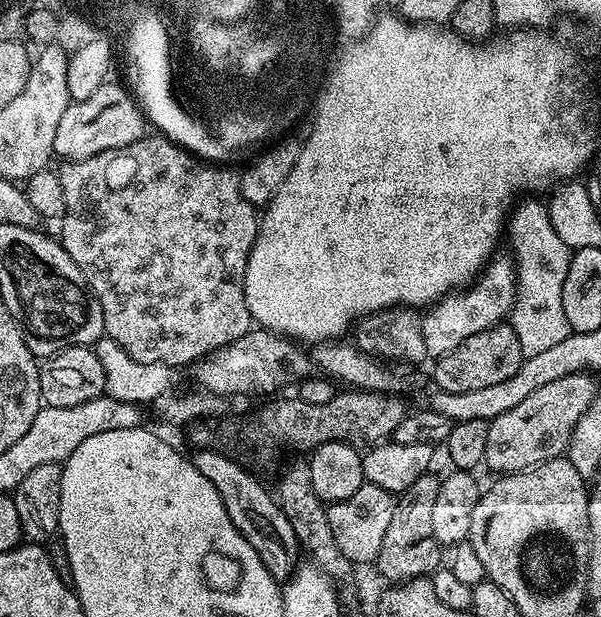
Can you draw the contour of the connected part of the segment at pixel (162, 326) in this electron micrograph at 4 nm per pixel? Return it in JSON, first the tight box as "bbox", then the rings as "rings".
{"bbox":[58,136,258,368],"rings":[[[145,136],[129,146],[98,152],[98,156],[90,156],[86,160],[64,162],[61,165],[62,168],[59,167],[62,197],[66,199],[66,208],[64,217],[58,222],[60,226],[58,241],[70,256],[70,260],[78,264],[88,289],[98,300],[102,308],[105,335],[113,338],[125,350],[127,356],[141,361],[142,364],[180,368],[187,362],[199,363],[215,350],[221,350],[223,346],[228,346],[234,340],[246,336],[248,331],[253,329],[254,323],[250,316],[250,308],[246,308],[244,299],[244,277],[246,276],[246,264],[250,260],[250,248],[254,246],[256,239],[258,210],[257,207],[247,202],[245,196],[242,196],[239,177],[235,173],[232,175],[226,170],[228,168],[220,164],[205,164],[170,139],[163,136],[155,137]]]}

